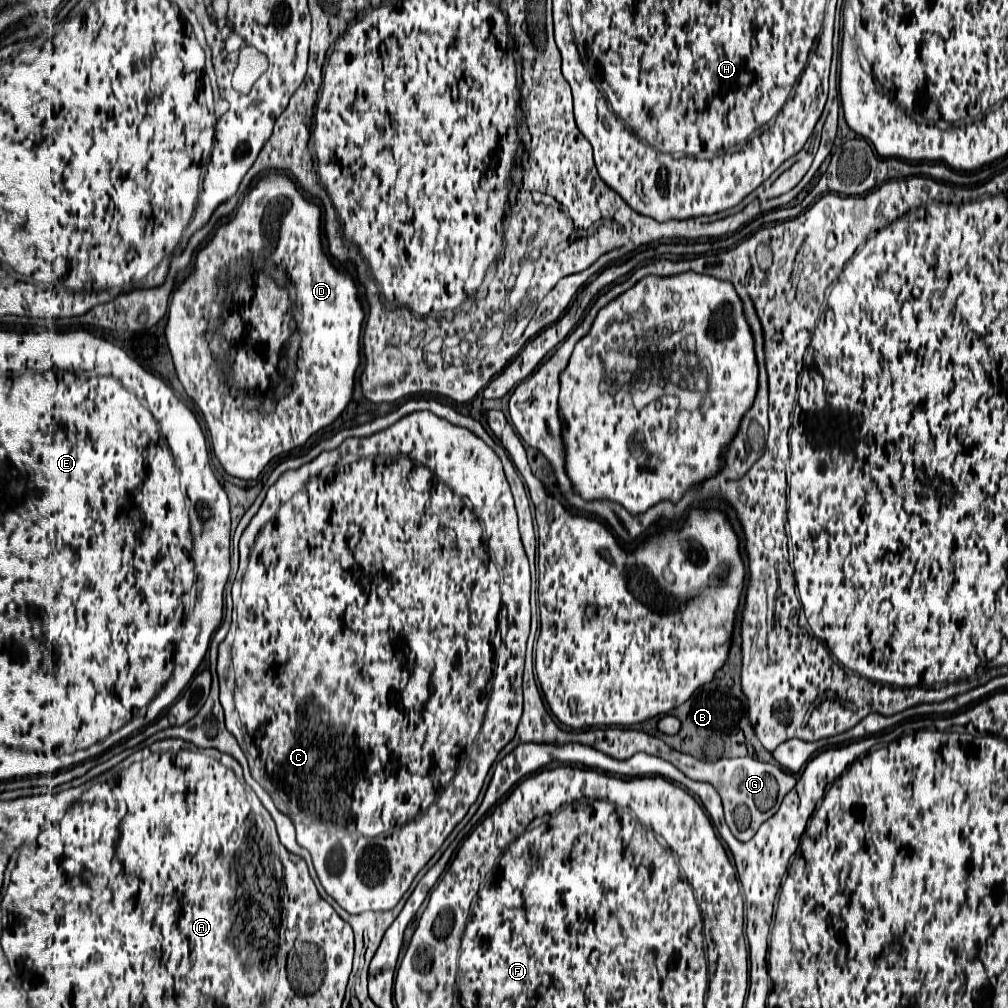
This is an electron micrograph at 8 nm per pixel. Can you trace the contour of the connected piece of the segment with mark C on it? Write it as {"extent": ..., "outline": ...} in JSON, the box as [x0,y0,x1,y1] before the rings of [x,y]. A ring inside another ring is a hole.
{"extent":[217,411,531,915],"outline":[[[430,411],[410,413],[410,415],[402,417],[400,421],[396,421],[392,427],[388,427],[388,429],[376,433],[376,435],[362,437],[362,439],[356,439],[356,437],[346,439],[334,451],[324,451],[314,461],[310,461],[300,468],[294,469],[294,471],[285,472],[269,488],[264,503],[260,505],[258,513],[254,515],[254,519],[251,519],[239,540],[239,568],[232,585],[231,595],[234,607],[232,621],[224,642],[219,645],[217,658],[220,703],[222,703],[224,715],[226,715],[226,729],[244,747],[244,753],[246,753],[248,763],[250,763],[252,777],[268,791],[268,795],[272,797],[278,811],[282,811],[284,815],[288,815],[292,819],[292,823],[296,827],[296,841],[298,841],[300,847],[306,847],[310,851],[314,869],[316,869],[318,879],[320,879],[322,887],[326,889],[326,893],[350,915],[360,915],[364,911],[388,911],[388,909],[396,907],[396,903],[402,899],[406,889],[412,885],[416,873],[432,859],[432,855],[442,847],[444,839],[464,819],[470,805],[478,799],[478,795],[482,791],[482,785],[484,785],[484,779],[486,779],[492,763],[496,761],[498,753],[512,741],[512,737],[516,733],[516,727],[518,727],[518,721],[522,717],[522,679],[531,624],[530,567],[522,541],[520,541],[514,499],[512,499],[510,485],[504,477],[500,457],[480,437],[476,437],[468,429],[446,423],[444,419],[436,417]],[[310,725],[320,725],[320,731],[318,729],[312,731]],[[470,763],[474,763],[474,767],[476,767],[474,773],[470,773],[470,769],[468,769]]]}

